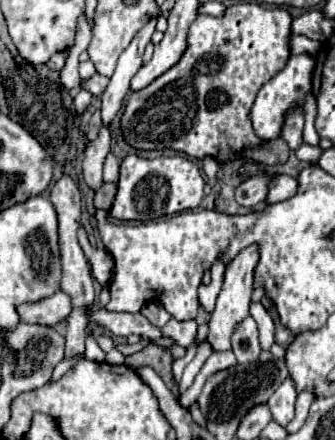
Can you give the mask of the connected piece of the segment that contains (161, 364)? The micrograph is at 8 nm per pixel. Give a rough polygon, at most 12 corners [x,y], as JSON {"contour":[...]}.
{"contour":[[149,345],[125,359],[127,367],[153,367],[169,389],[175,387],[169,349]]}

